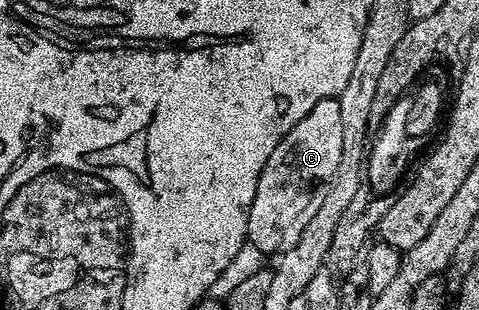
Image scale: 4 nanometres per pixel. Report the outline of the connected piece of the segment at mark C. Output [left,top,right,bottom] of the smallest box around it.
[247,98,343,256]

